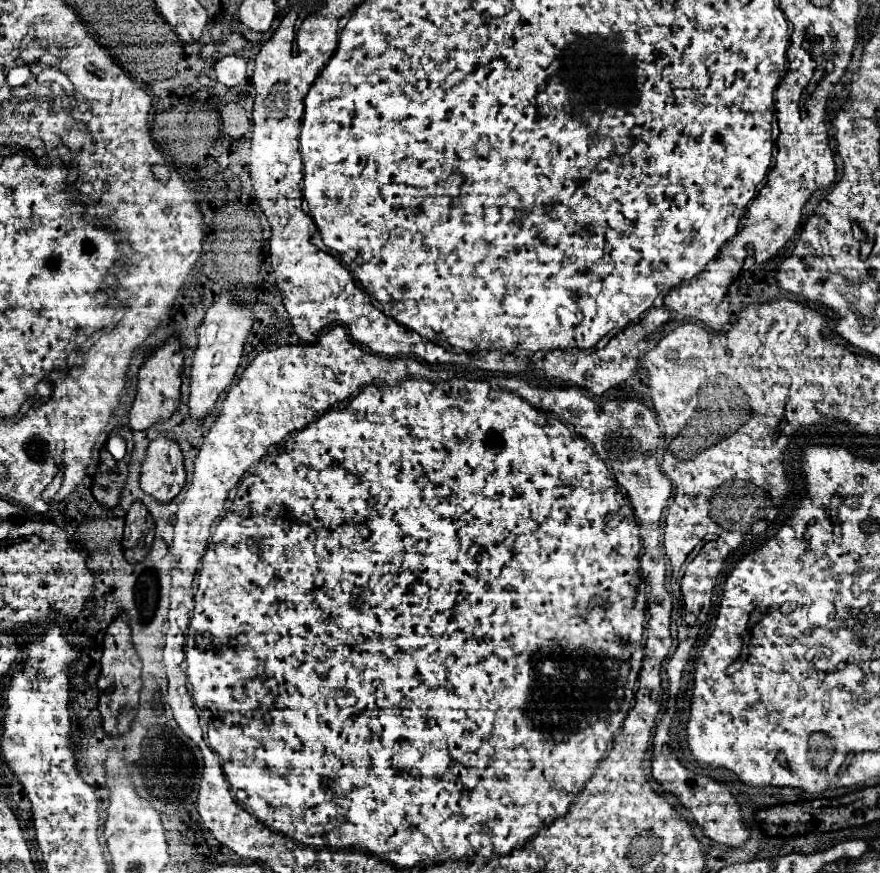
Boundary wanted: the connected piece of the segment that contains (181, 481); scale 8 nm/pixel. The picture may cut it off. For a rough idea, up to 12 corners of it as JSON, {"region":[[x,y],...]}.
{"region":[[167,438],[151,442],[141,490],[167,504],[185,486],[183,454]]}

